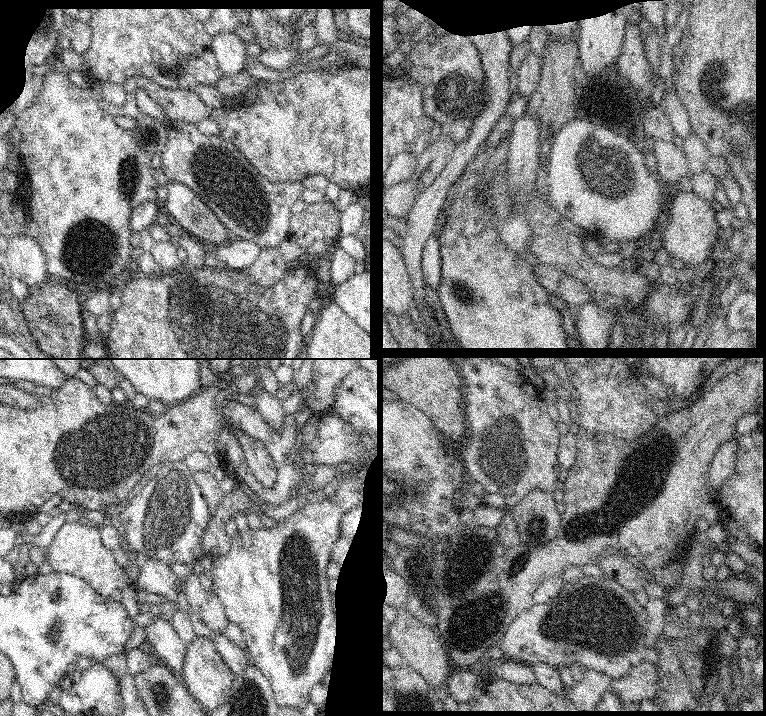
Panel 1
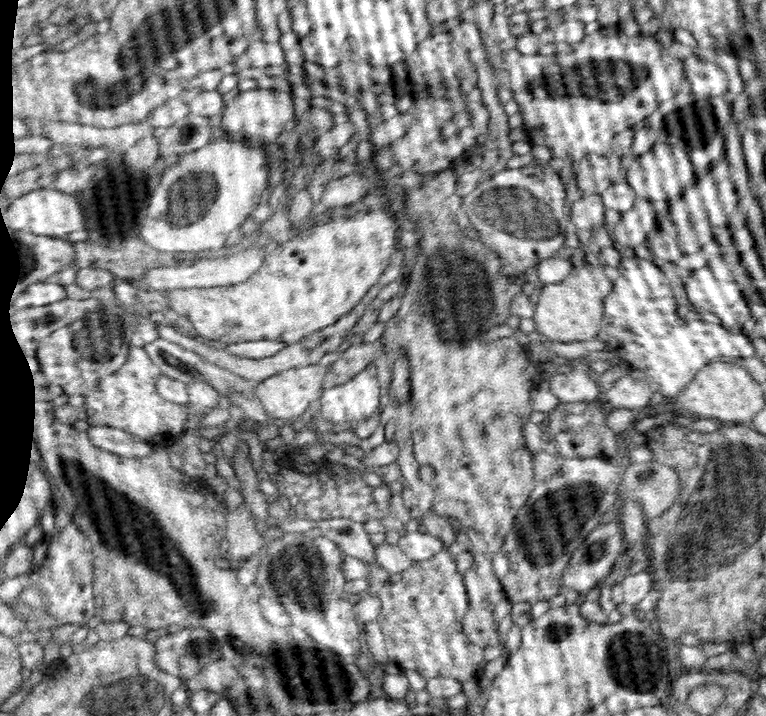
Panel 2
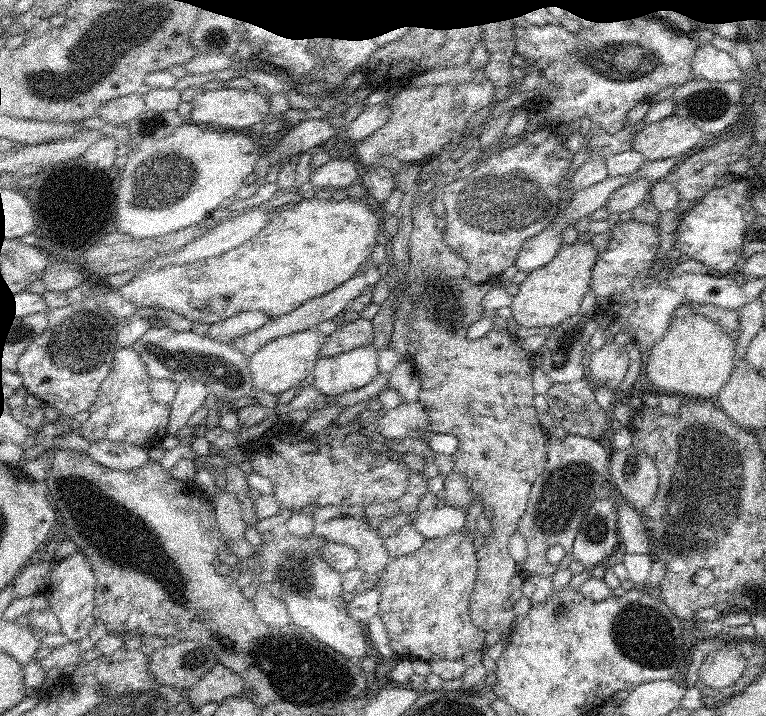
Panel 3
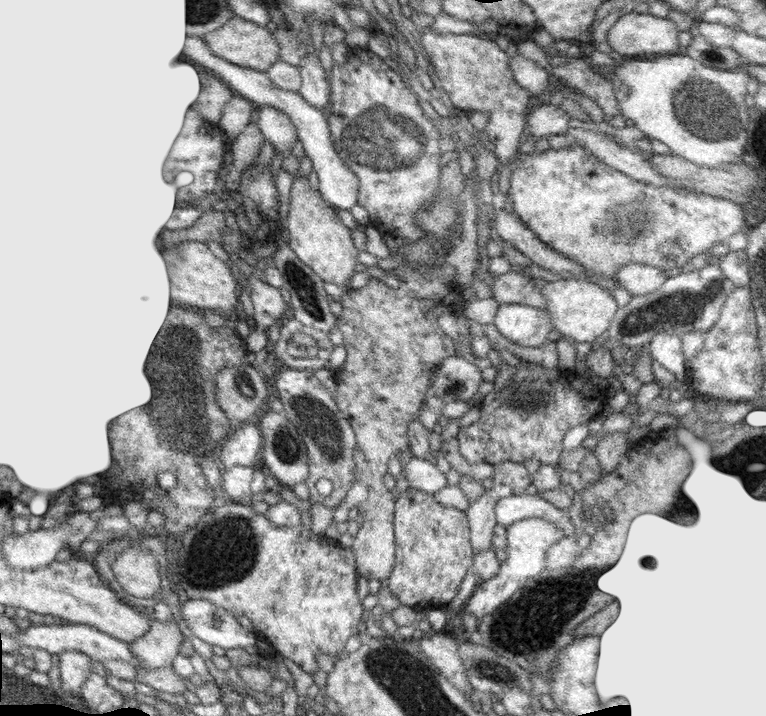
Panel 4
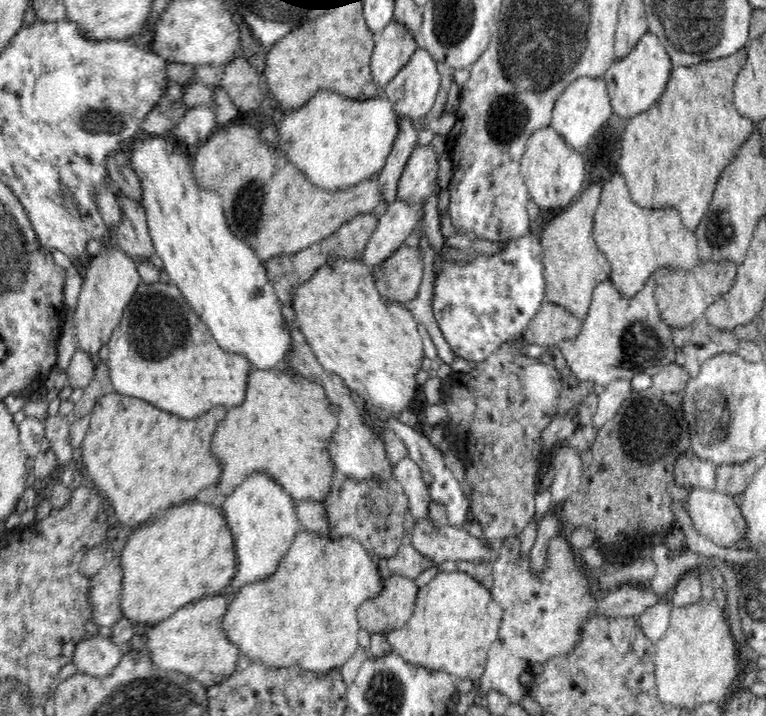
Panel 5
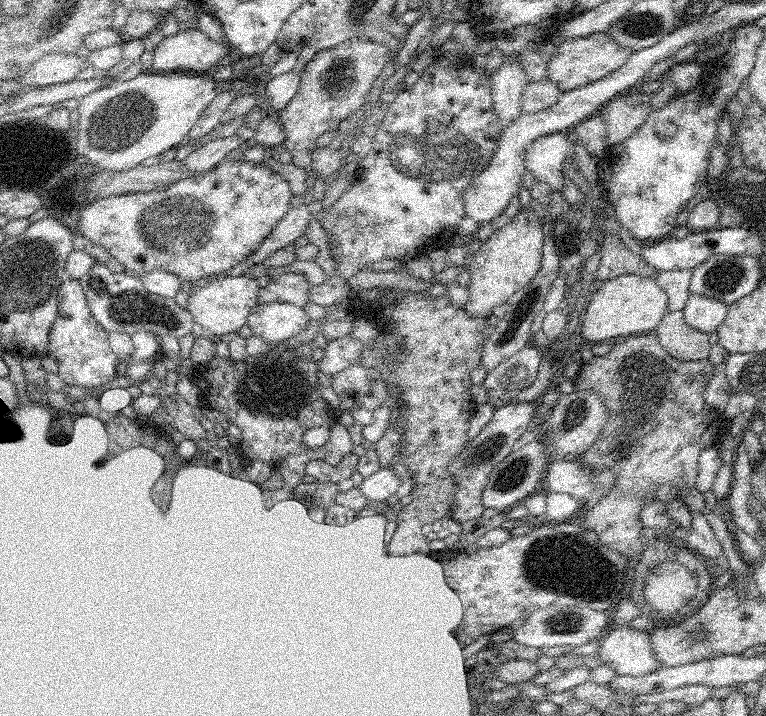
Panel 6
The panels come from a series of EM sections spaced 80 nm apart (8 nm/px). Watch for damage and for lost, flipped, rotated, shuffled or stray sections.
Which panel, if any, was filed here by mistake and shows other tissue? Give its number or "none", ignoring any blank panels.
5

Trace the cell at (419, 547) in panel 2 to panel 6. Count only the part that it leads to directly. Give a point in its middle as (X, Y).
(383, 486)

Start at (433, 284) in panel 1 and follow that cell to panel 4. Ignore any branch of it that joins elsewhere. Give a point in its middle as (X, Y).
(639, 280)

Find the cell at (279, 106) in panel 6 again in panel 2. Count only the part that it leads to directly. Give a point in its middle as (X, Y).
(387, 132)

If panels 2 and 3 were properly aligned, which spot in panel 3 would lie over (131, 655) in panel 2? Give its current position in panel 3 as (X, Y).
(132, 667)

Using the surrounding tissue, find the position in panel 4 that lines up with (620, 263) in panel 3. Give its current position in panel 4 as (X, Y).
(264, 199)

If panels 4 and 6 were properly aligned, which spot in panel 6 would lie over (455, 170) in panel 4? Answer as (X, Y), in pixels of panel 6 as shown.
(353, 174)

